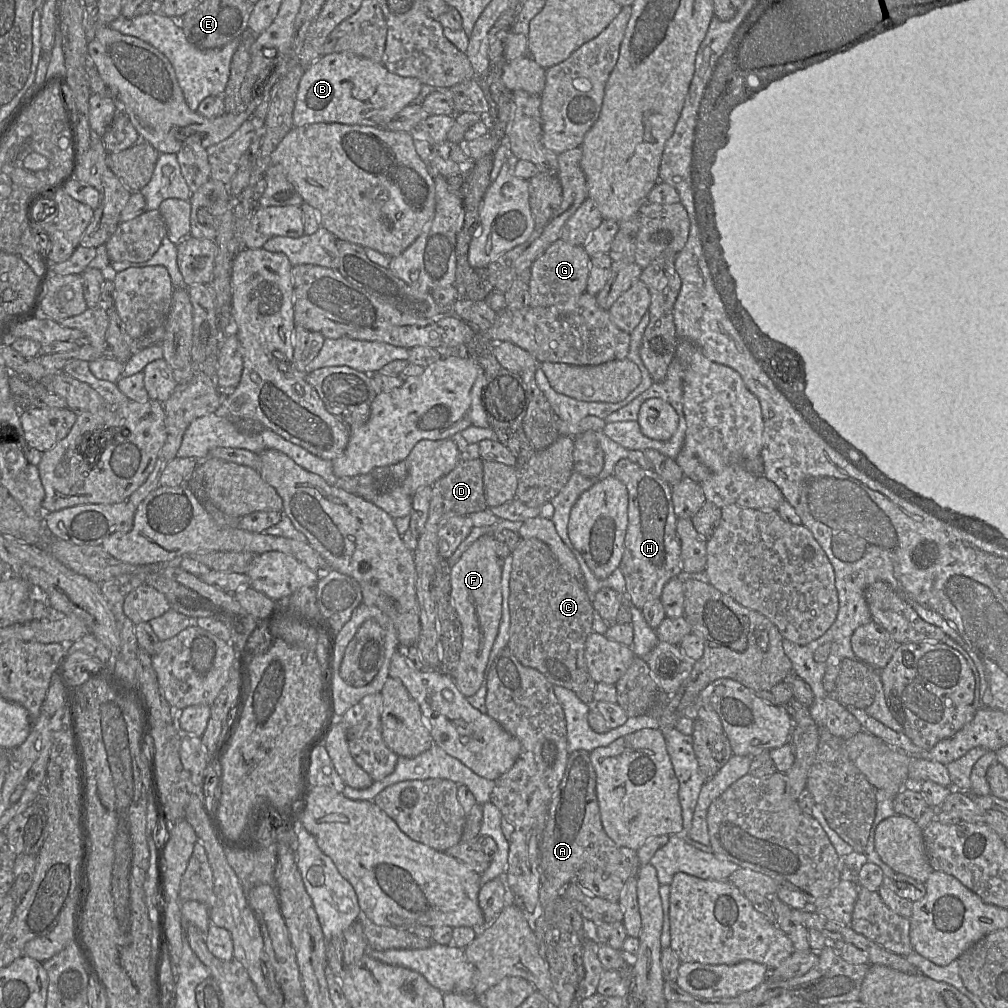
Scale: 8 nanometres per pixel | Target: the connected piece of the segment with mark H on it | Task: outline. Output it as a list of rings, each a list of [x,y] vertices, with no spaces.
[[[628,458],[616,463],[613,475],[625,485],[628,492],[628,525],[619,569],[625,578],[628,601],[642,609],[649,601],[661,598],[663,587],[670,579],[683,576],[672,485],[653,469],[643,469]]]

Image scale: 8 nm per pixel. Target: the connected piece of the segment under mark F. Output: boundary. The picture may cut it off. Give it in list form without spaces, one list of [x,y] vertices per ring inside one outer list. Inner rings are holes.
[[[482,535],[462,554],[459,561],[450,568],[451,600],[461,625],[462,649],[452,678],[459,691],[466,697],[473,696],[480,689],[490,652],[498,635],[502,618],[502,562],[495,551],[492,535]]]

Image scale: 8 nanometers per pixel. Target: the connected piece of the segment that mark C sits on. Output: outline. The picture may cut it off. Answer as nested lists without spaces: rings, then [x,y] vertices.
[[[537,538],[521,539],[512,552],[512,558],[508,648],[522,665],[538,670],[553,686],[572,690],[581,701],[593,706],[597,682],[590,675],[585,659],[586,640],[593,631],[595,609],[592,596],[581,582],[562,567],[549,546]]]

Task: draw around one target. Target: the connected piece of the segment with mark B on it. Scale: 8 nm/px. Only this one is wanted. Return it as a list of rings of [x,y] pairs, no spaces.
[[[350,52],[322,55],[304,73],[298,87],[293,112],[294,127],[314,123],[341,123],[385,128],[387,123],[419,95],[423,83],[389,71],[383,63]]]

